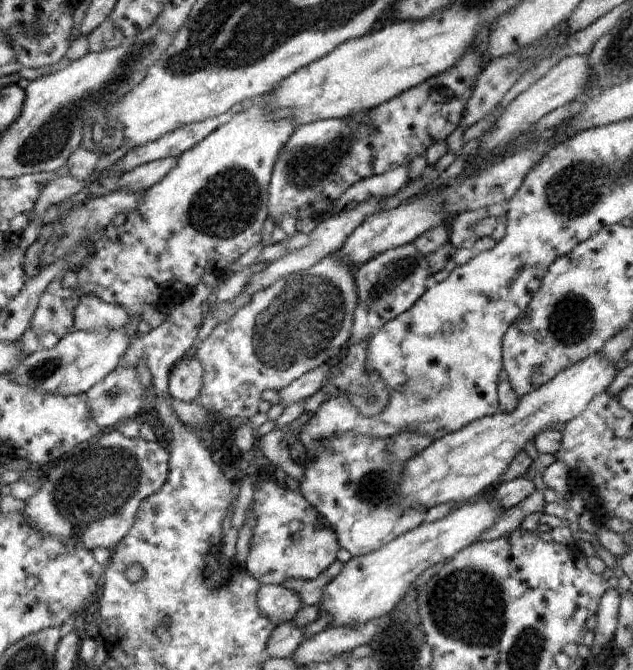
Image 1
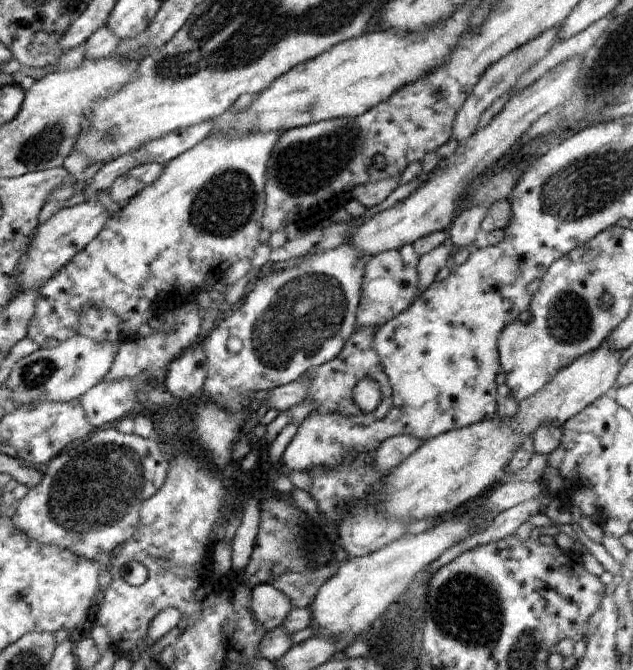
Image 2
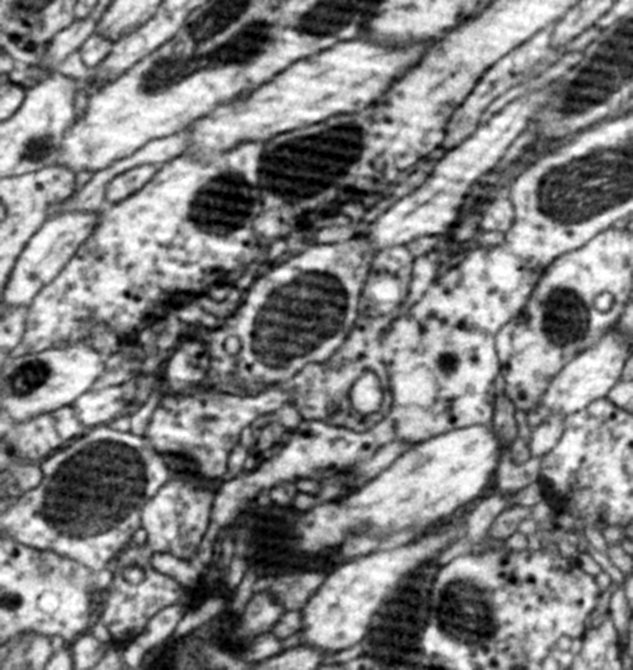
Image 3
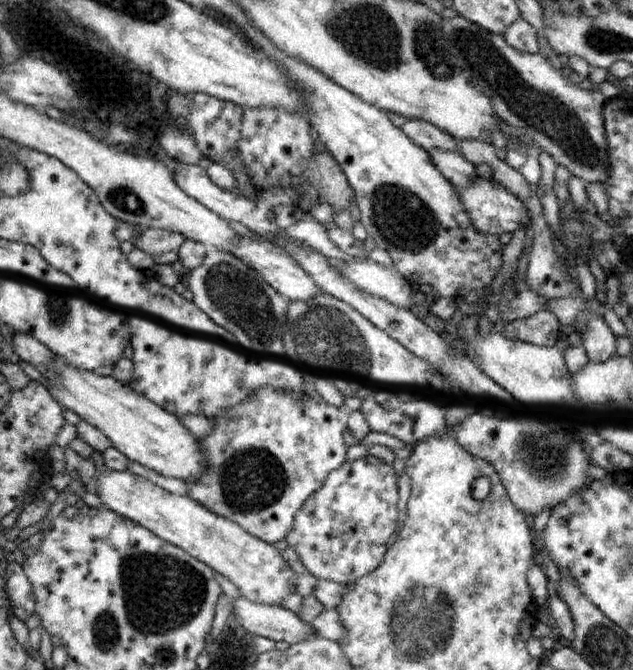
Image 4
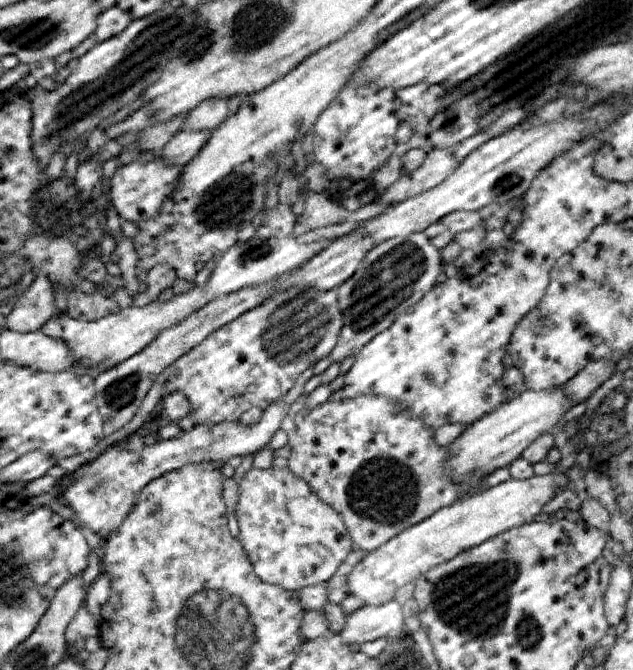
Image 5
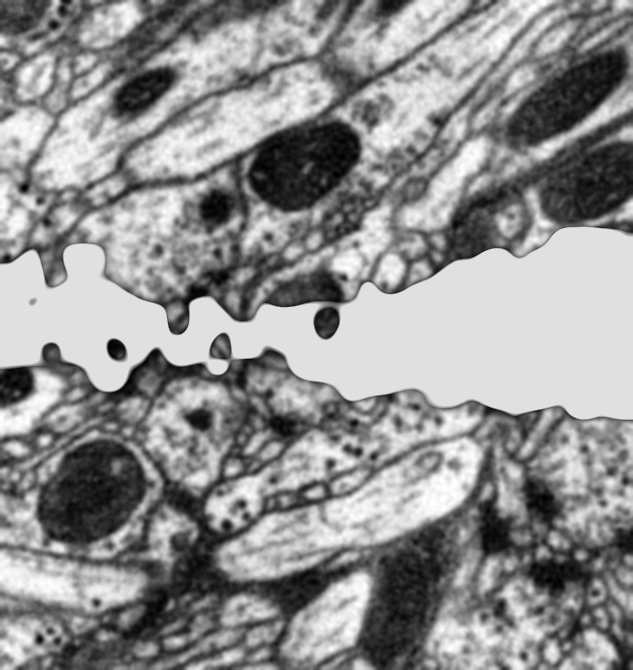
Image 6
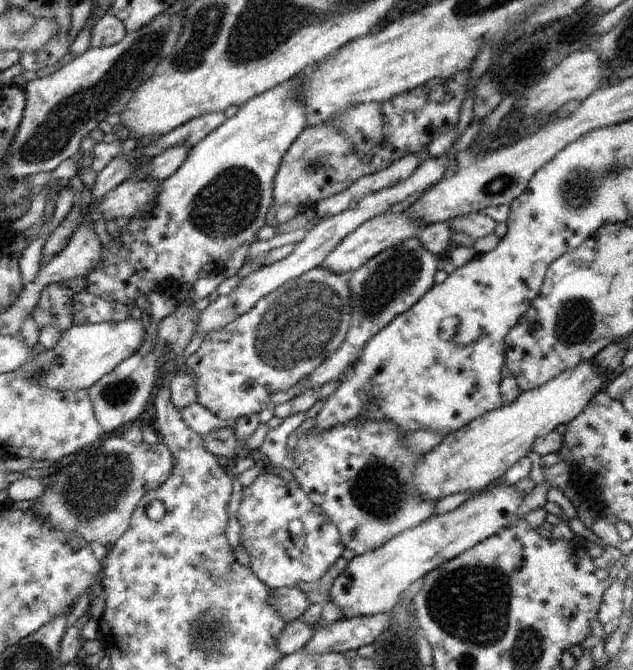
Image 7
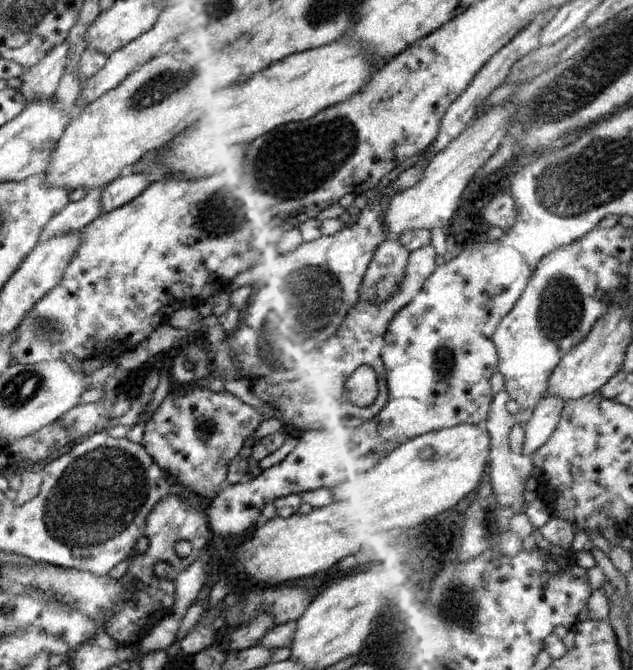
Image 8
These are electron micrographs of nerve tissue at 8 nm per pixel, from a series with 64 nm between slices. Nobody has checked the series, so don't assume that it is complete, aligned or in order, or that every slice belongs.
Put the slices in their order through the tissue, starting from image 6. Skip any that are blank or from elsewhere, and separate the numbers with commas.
6, 8, 3, 2, 1, 7, 4, 5

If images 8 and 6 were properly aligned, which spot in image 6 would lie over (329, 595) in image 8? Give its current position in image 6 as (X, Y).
(327, 588)

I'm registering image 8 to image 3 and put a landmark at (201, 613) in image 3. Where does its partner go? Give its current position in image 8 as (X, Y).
(203, 620)

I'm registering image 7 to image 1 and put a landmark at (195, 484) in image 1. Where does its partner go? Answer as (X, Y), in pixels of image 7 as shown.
(195, 484)

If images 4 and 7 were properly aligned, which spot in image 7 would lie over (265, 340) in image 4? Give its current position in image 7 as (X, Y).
(364, 321)

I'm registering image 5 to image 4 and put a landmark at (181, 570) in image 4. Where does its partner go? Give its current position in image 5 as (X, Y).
(453, 579)

